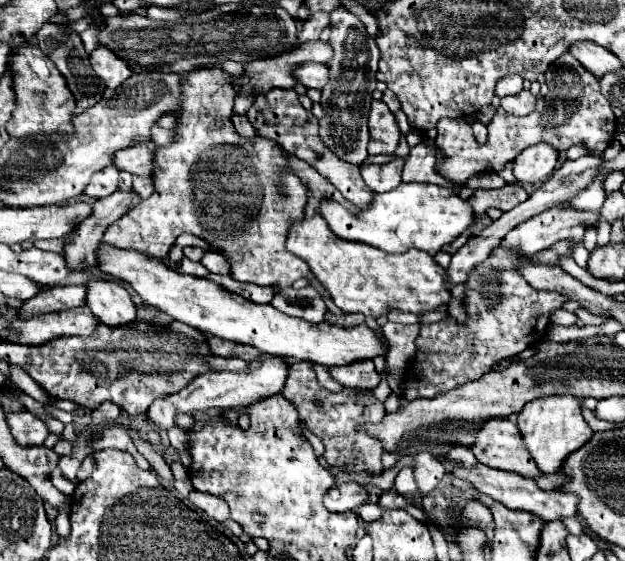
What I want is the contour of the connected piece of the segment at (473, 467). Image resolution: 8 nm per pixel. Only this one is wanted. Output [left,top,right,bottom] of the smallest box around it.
[449,448,577,520]

